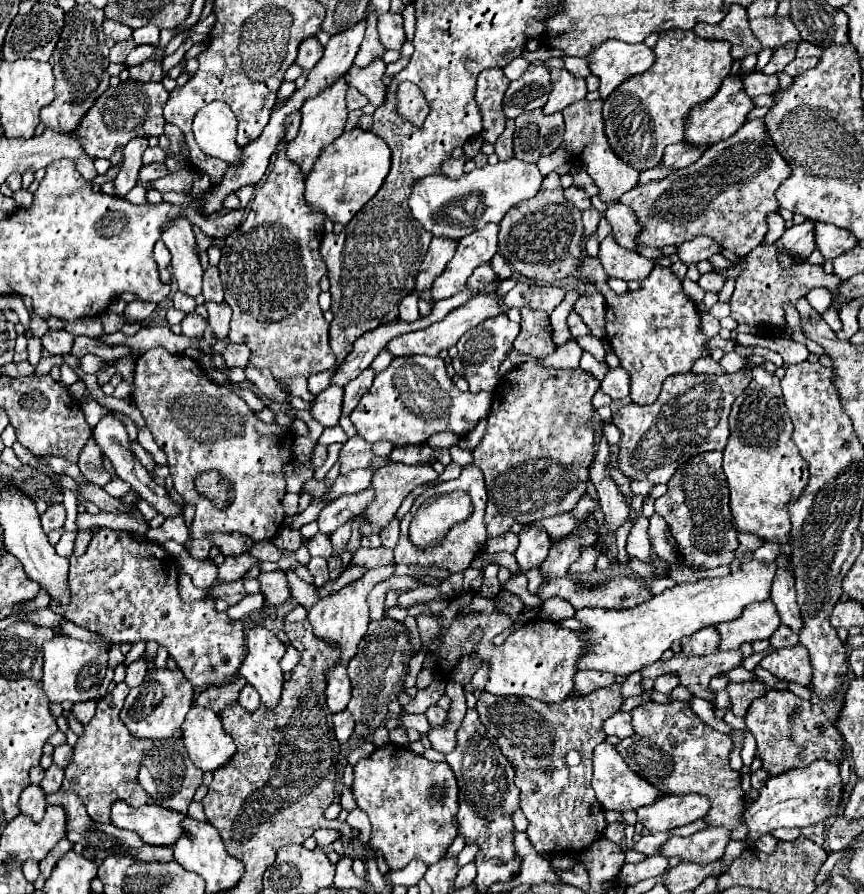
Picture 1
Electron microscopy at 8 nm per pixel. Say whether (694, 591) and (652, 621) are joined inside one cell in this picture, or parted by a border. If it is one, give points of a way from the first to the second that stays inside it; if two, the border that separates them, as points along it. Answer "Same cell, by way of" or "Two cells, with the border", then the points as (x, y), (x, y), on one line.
Same cell, by way of (671, 604)

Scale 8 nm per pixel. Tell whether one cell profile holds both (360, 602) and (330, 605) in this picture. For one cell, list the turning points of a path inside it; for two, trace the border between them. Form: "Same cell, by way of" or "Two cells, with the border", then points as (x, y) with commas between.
Same cell, by way of (345, 605)

